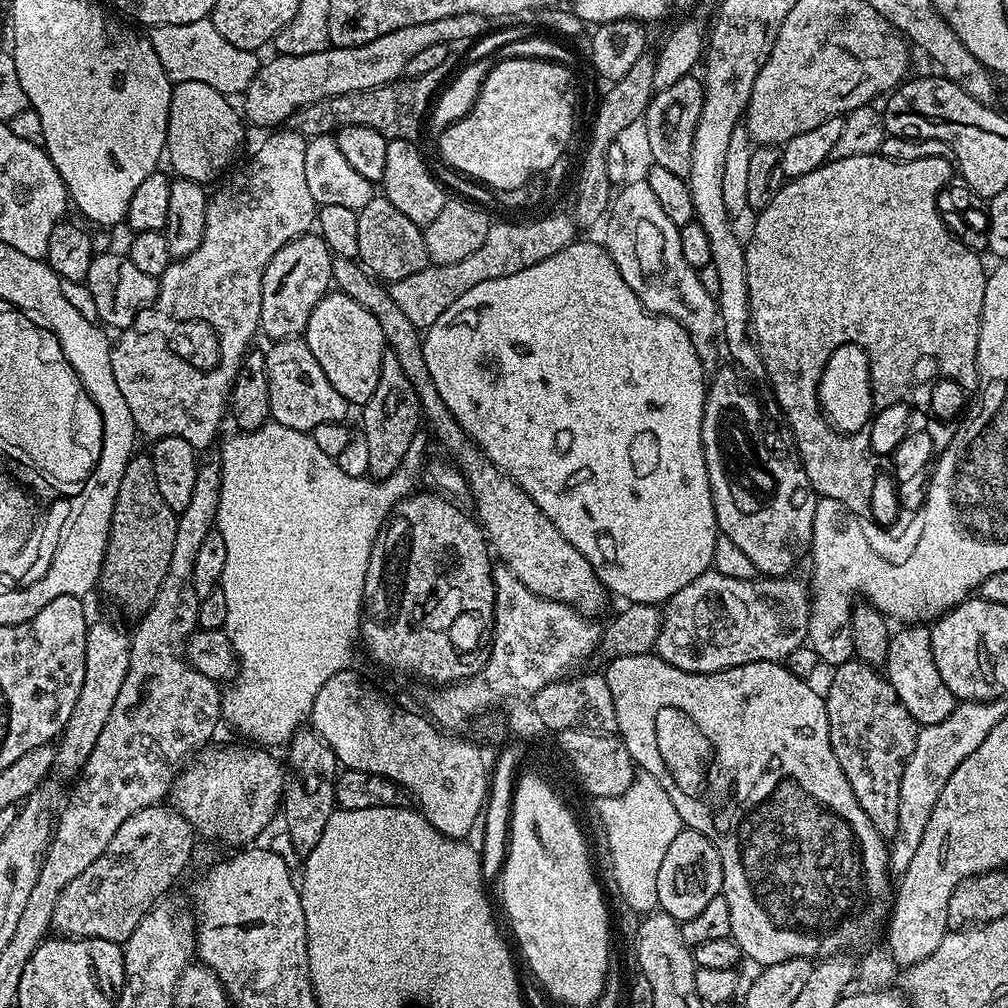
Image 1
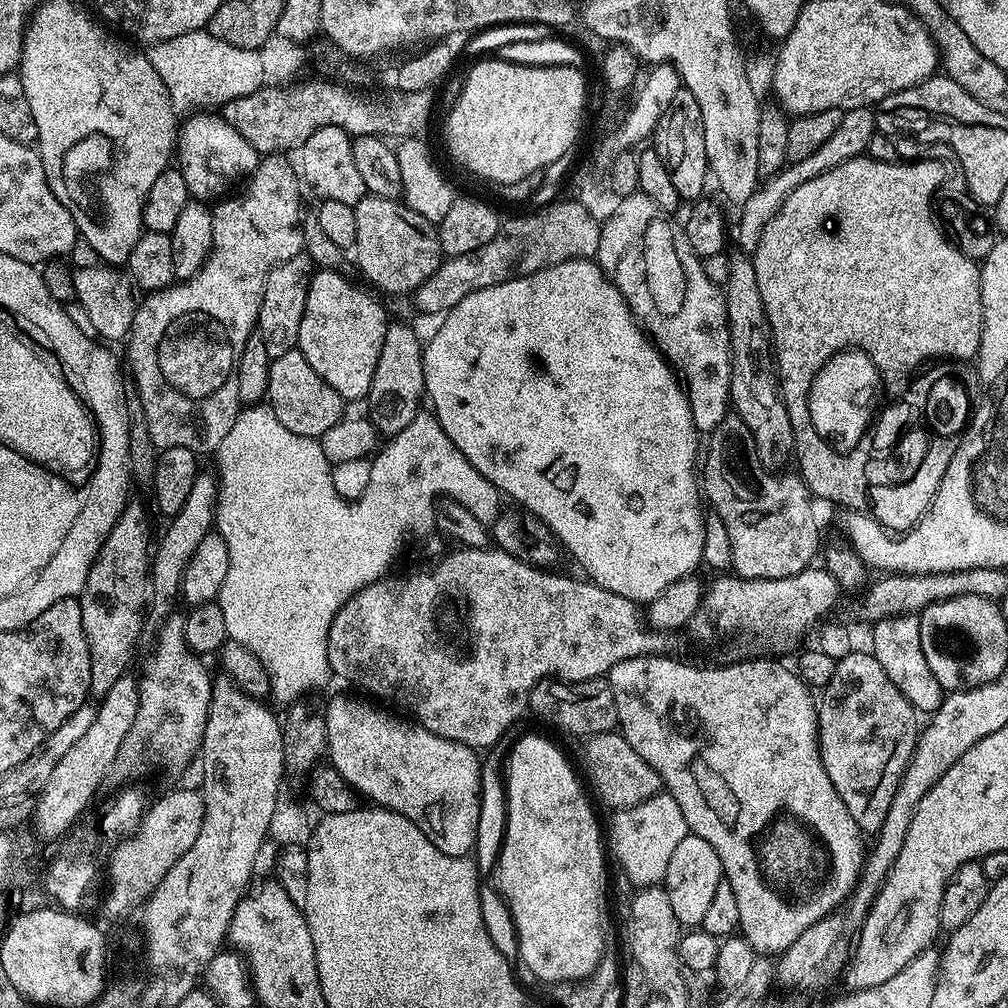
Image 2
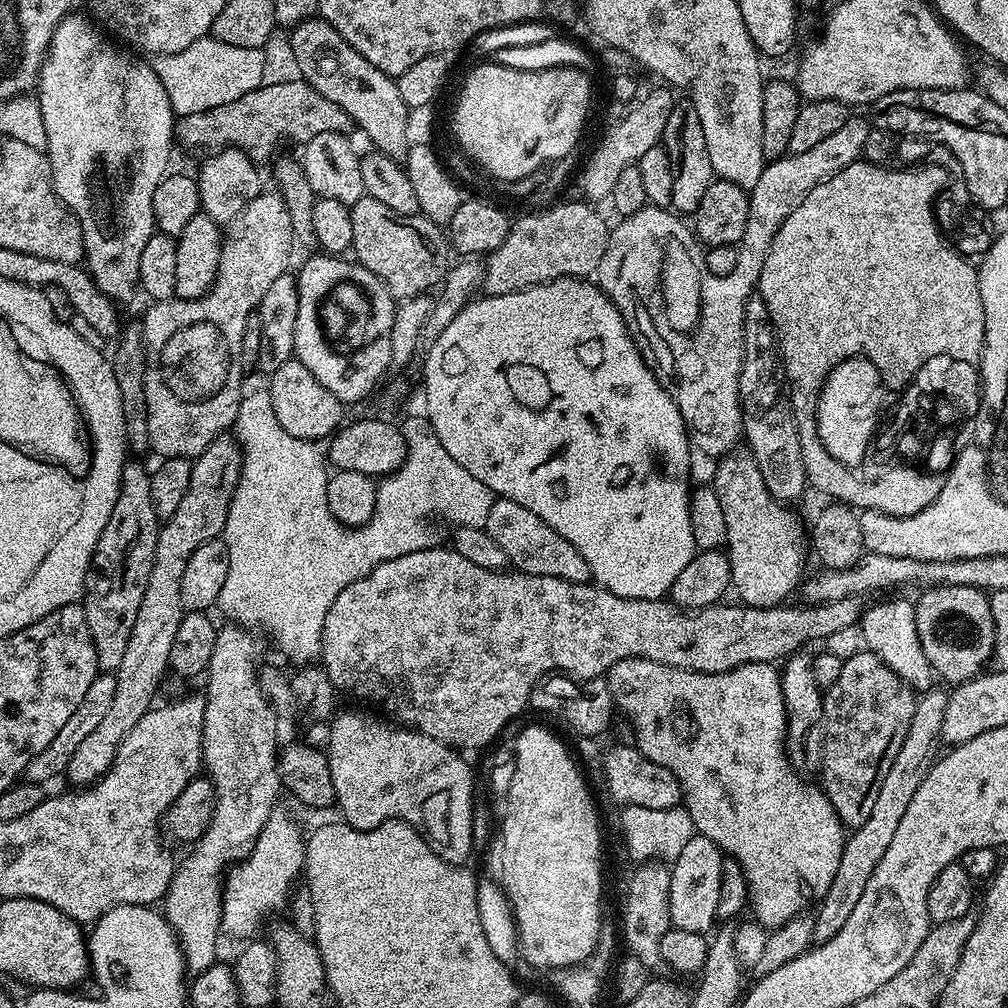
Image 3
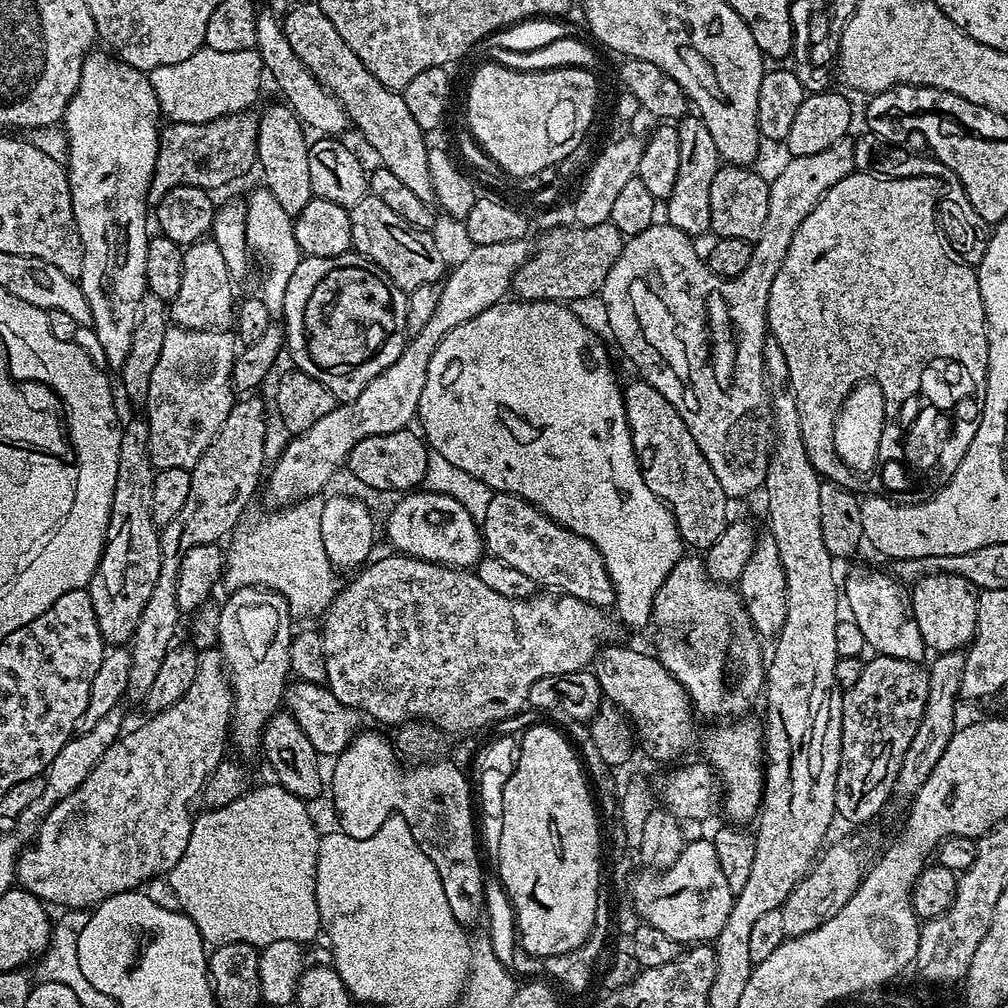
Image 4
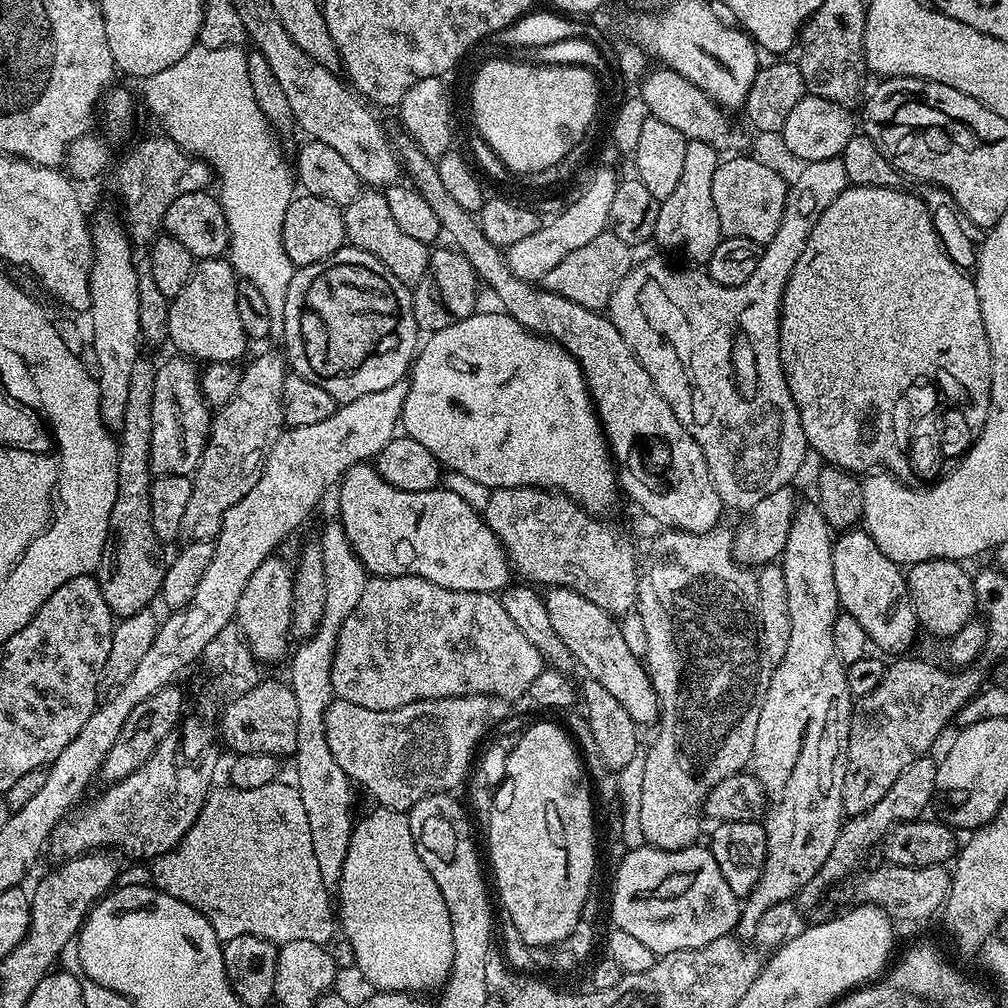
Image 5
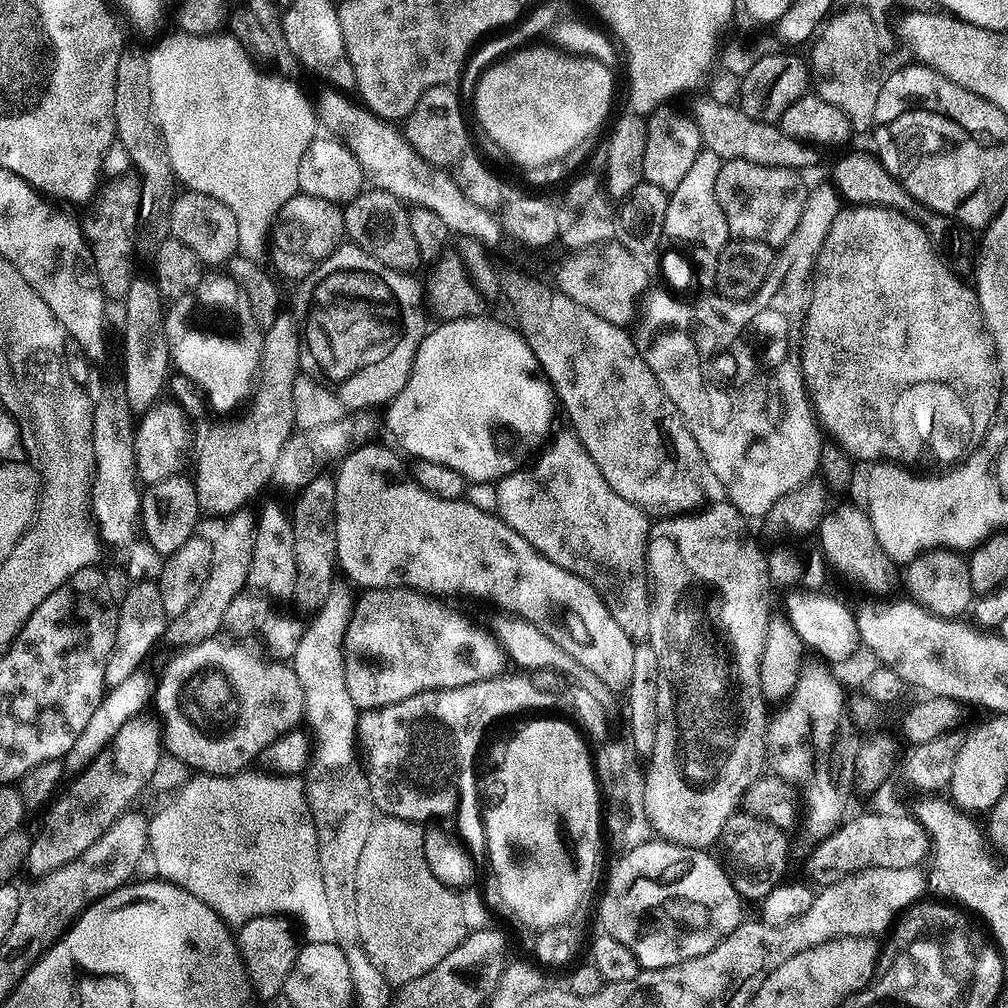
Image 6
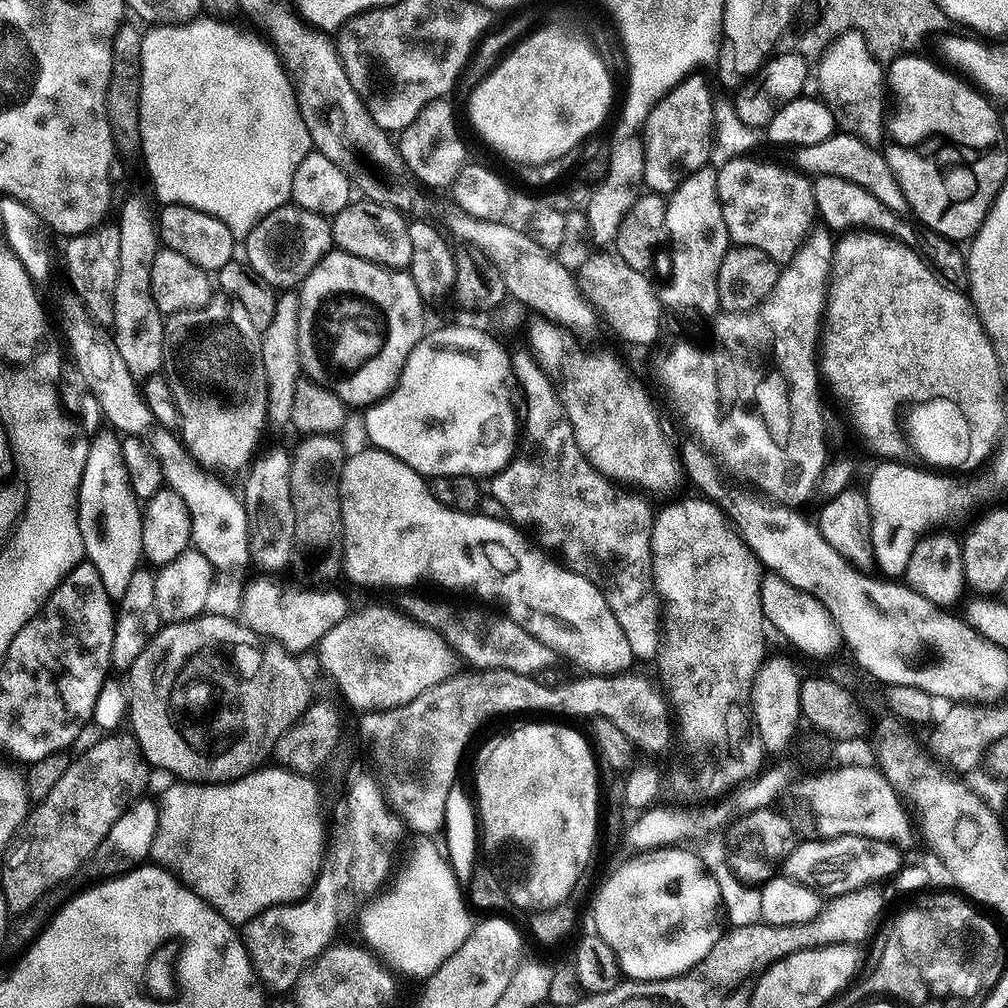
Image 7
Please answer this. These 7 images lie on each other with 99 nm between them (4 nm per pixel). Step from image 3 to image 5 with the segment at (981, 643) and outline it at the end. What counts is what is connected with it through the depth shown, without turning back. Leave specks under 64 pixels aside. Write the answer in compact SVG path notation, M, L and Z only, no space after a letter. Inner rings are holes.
M927 560L913 564L907 569L908 593L916 611L916 623L923 631L925 628L936 636L947 638L958 634L958 630L962 630L962 626L966 626L966 622L970 622L977 615L978 609L972 585L973 573L967 572L964 567L965 565L958 560Z

